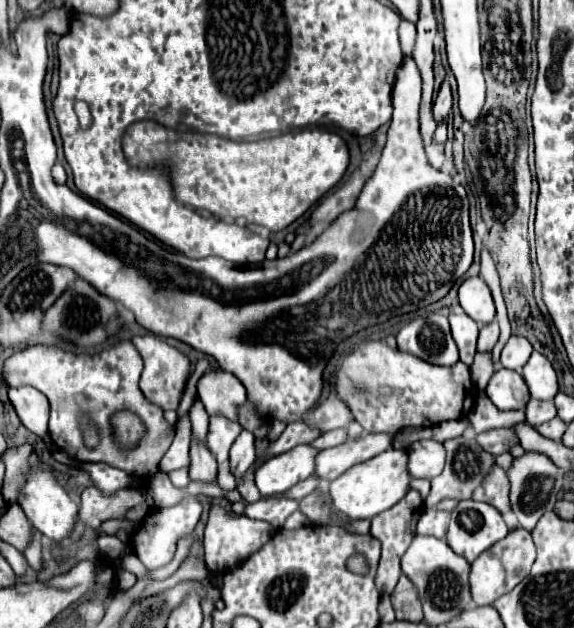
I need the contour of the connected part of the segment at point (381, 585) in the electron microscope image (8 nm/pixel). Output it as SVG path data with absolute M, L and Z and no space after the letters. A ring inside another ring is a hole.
M409 490L405 500L401 500L401 504L395 504L393 508L377 514L371 520L371 536L375 536L383 546L383 554L381 554L381 562L379 562L379 570L377 570L377 588L381 594L391 594L399 576L401 576L401 562L399 560L415 536L415 524L417 524L421 512L423 512L423 500L421 500L419 492Z

